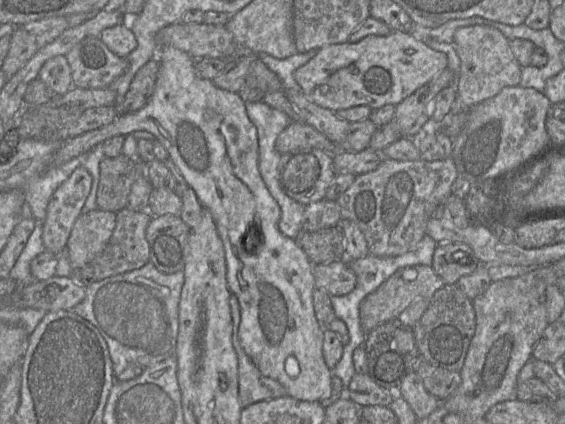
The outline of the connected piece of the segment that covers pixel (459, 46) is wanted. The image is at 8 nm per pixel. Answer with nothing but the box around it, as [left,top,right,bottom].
[451,25,522,114]

